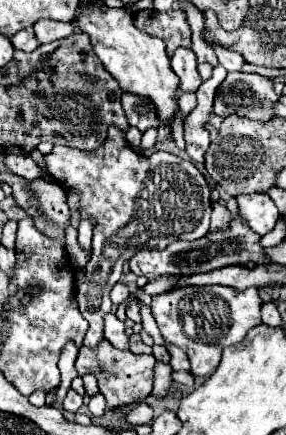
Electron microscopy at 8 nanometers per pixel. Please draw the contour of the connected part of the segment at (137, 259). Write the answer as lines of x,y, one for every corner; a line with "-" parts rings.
237,213
235,217
231,217
227,229
207,233
205,237
197,241
173,241
173,245
167,245
163,251
141,249
139,253
131,257
129,269
135,275
145,275
151,281
161,275
193,275
193,273
203,273
203,271
215,271
227,265
245,265
249,261
263,263
263,261
269,261
269,257
265,257
261,235
253,233
253,229
249,229
249,225
245,225
245,219

